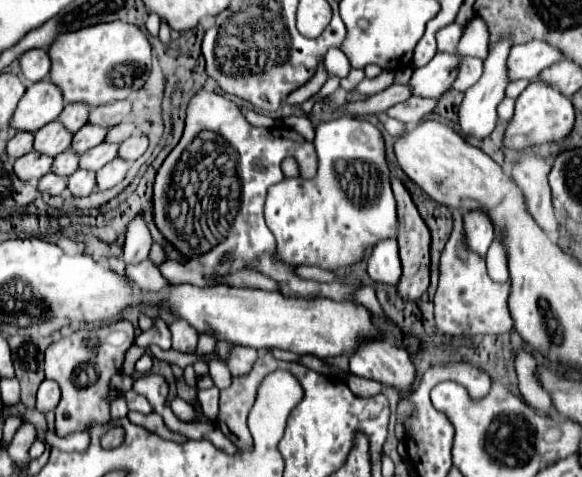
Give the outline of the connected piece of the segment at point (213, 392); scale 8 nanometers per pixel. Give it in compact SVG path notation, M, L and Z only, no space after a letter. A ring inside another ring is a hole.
M211 387L207 391L199 391L199 405L201 405L203 415L209 417L209 421L217 419L217 411L219 411L217 403L219 403L219 389L217 387Z

